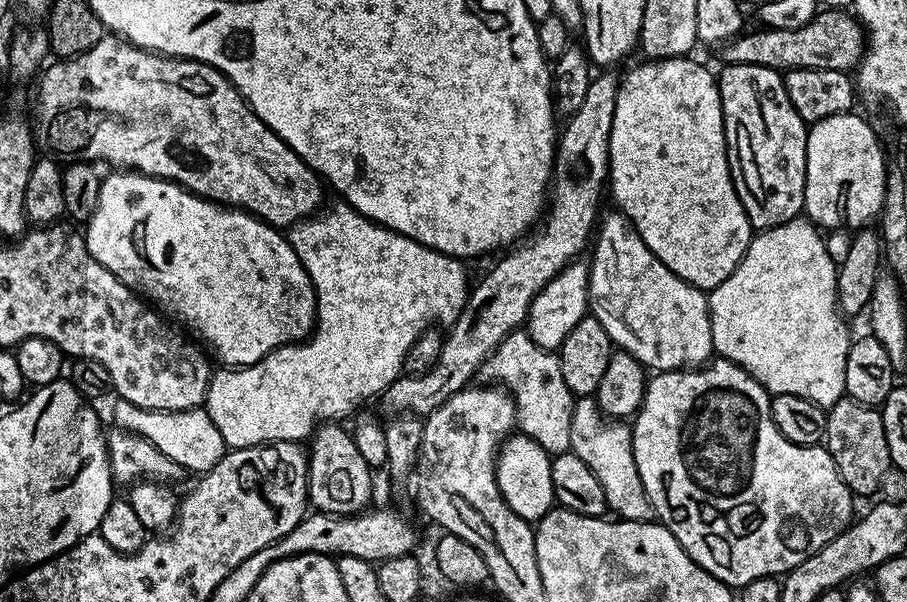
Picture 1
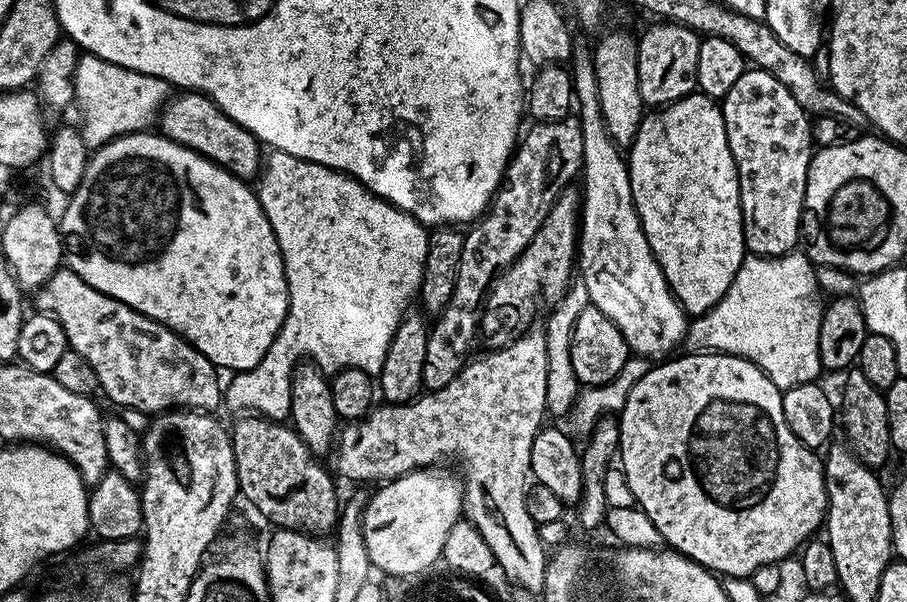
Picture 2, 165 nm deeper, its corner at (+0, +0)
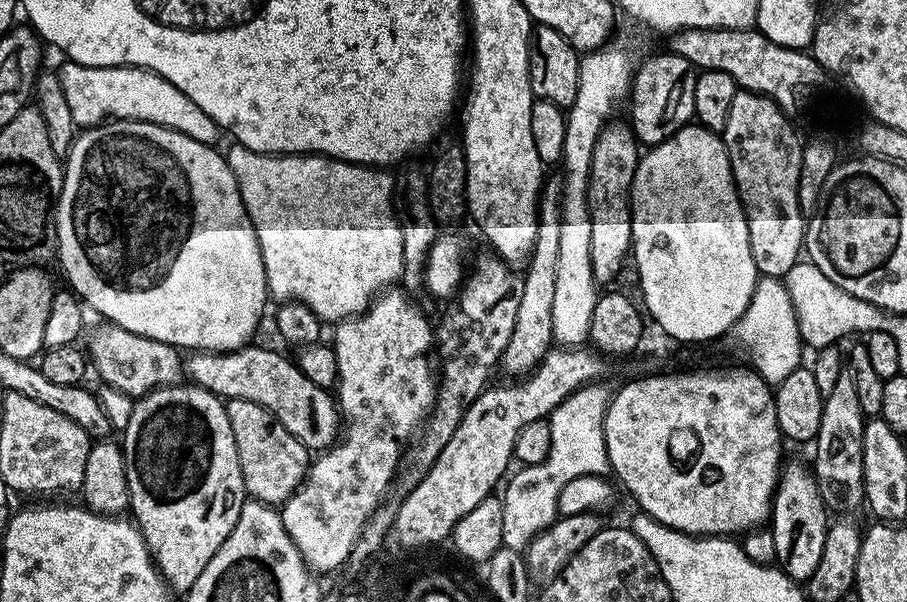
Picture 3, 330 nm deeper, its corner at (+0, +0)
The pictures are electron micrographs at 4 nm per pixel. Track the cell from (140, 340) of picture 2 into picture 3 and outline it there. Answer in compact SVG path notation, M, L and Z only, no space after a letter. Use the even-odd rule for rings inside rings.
M111 322L101 323L101 328L86 345L91 367L105 380L109 389L124 392L125 395L139 398L156 388L179 385L186 372L186 364L181 353L166 342L134 334L122 326ZM181 356L181 360L180 360ZM181 376L181 378L180 378Z

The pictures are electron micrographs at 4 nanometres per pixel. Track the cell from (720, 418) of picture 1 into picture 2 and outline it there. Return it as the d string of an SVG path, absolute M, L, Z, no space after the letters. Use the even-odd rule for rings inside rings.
M697 352L695 354L683 354L684 356L677 355L675 358L665 359L657 366L649 367L648 372L644 375L638 383L632 387L630 394L626 398L624 407L618 413L620 422L620 447L618 449L618 464L624 473L624 480L630 486L630 490L634 494L636 504L645 512L650 518L650 522L654 522L654 526L658 526L663 543L669 549L675 550L681 556L689 556L695 564L701 564L703 568L707 568L713 574L719 574L724 578L748 578L754 570L758 570L758 566L766 566L767 564L780 564L784 559L791 554L795 553L797 549L808 543L817 535L816 532L821 531L822 525L825 523L828 514L828 495L826 494L826 482L824 481L824 465L821 457L817 455L813 449L806 447L802 442L798 442L798 438L794 438L794 434L790 430L790 426L786 426L786 418L782 414L782 389L774 386L774 382L770 382L770 378L765 374L757 364L751 364L748 360L743 360L740 356L725 356L723 352Z

